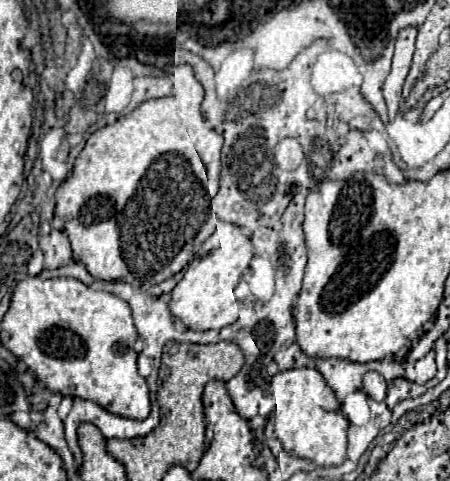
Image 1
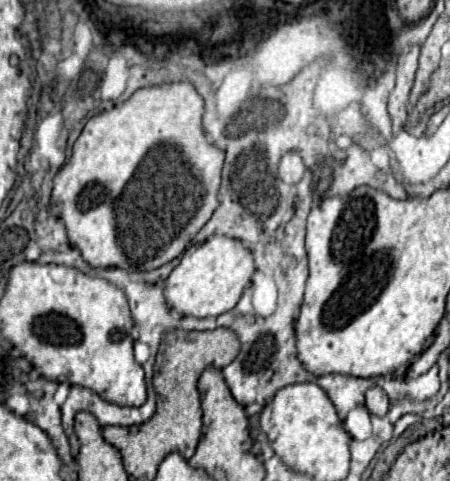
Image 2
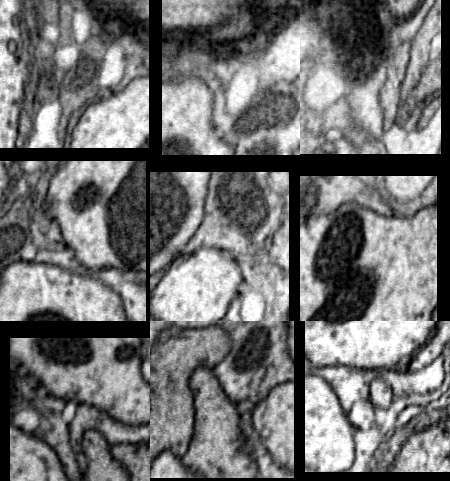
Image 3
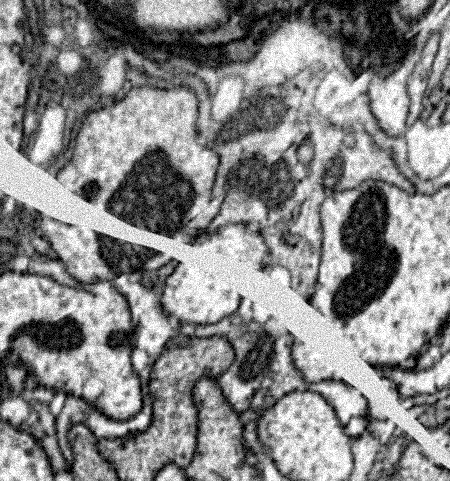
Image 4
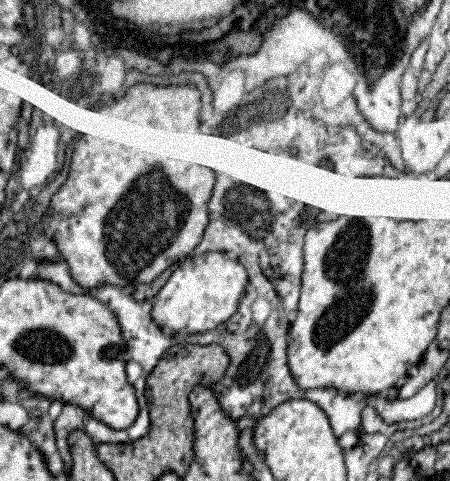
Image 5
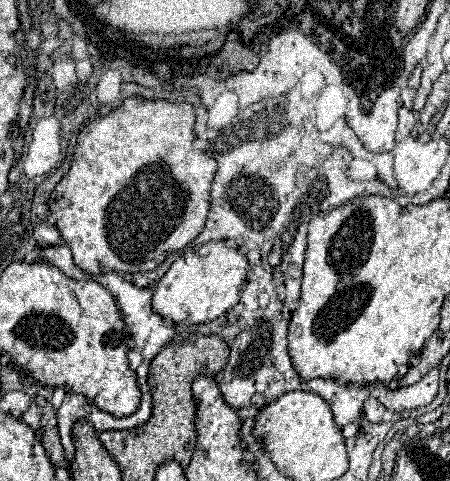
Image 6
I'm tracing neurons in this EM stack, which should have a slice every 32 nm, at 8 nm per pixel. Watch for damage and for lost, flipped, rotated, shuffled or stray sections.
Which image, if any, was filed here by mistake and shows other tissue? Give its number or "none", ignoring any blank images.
none

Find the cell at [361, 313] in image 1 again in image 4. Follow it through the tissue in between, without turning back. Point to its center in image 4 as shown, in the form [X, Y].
[392, 256]

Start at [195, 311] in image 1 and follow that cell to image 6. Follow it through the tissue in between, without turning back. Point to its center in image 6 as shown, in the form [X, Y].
[204, 284]

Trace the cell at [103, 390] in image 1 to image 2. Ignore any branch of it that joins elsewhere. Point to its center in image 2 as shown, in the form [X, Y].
[77, 329]

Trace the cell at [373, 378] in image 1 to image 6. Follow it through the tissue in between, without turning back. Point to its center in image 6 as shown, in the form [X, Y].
[374, 411]

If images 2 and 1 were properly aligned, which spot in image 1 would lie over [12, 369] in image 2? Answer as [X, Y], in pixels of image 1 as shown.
[15, 383]

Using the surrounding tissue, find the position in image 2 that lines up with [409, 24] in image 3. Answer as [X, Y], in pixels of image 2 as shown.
[419, 31]

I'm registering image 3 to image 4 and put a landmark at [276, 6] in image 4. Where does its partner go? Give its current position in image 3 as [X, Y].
[288, 4]

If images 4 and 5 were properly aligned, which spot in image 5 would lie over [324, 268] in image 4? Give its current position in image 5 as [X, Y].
[305, 297]

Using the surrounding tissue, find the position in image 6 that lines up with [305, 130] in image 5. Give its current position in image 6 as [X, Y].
[300, 147]

